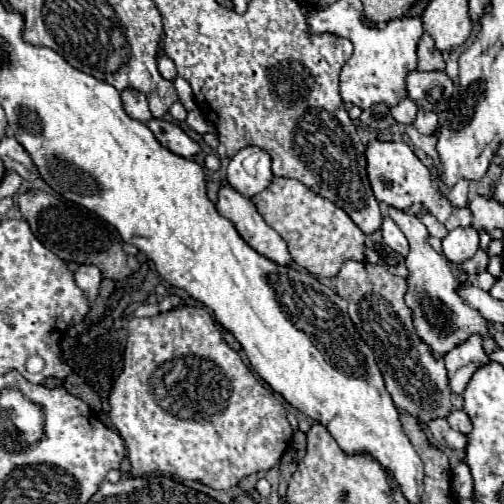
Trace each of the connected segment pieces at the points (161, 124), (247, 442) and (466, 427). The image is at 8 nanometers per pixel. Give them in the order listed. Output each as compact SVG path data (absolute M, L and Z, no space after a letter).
M150 119L146 125L150 127L158 143L170 149L172 153L186 157L186 159L192 159L196 153L200 153L200 145L192 141L176 123L170 123L164 119Z
M190 305L166 311L166 313L158 313L154 317L142 317L142 319L134 317L128 321L128 343L126 343L126 351L124 351L124 369L110 391L110 421L124 439L128 459L132 463L132 475L142 477L148 473L164 473L174 479L200 481L214 489L230 489L246 475L272 469L280 461L288 441L292 439L292 427L286 419L286 409L274 397L274 391L264 381L256 379L252 375L252 371L242 363L240 355L232 347L228 347L228 343L222 339L222 333L220 333L214 317L204 307L190 307Z
M452 411L448 415L448 425L464 435L468 435L472 431L472 423L470 423L470 417L464 413L464 411Z

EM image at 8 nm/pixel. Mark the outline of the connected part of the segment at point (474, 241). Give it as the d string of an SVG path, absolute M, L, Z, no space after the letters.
M472 227L452 229L442 239L442 253L450 263L464 263L472 259L478 249L478 233Z

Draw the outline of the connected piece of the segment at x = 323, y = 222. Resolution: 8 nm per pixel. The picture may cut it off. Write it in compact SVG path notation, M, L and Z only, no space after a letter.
M274 177L268 189L252 197L252 203L264 221L286 239L294 263L308 269L312 275L336 277L344 261L364 261L364 233L358 225L340 207L316 195L300 181Z

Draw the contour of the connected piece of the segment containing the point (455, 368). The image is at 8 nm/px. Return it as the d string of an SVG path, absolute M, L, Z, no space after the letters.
M470 335L464 343L454 347L452 351L448 351L444 361L446 361L446 369L448 369L450 389L454 393L464 393L474 371L478 371L478 367L486 365L490 359L482 347L482 337Z

